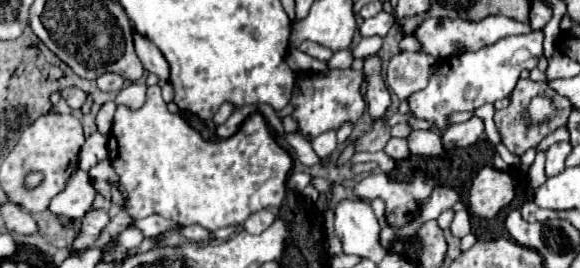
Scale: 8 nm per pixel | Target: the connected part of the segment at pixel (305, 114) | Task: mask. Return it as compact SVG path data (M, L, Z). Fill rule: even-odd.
M327 70L325 74L299 72L291 96L291 104L295 106L295 112L291 116L299 124L297 132L311 142L315 136L327 130L337 130L347 120L357 122L357 118L363 114L365 108L361 84L363 72L357 70Z

